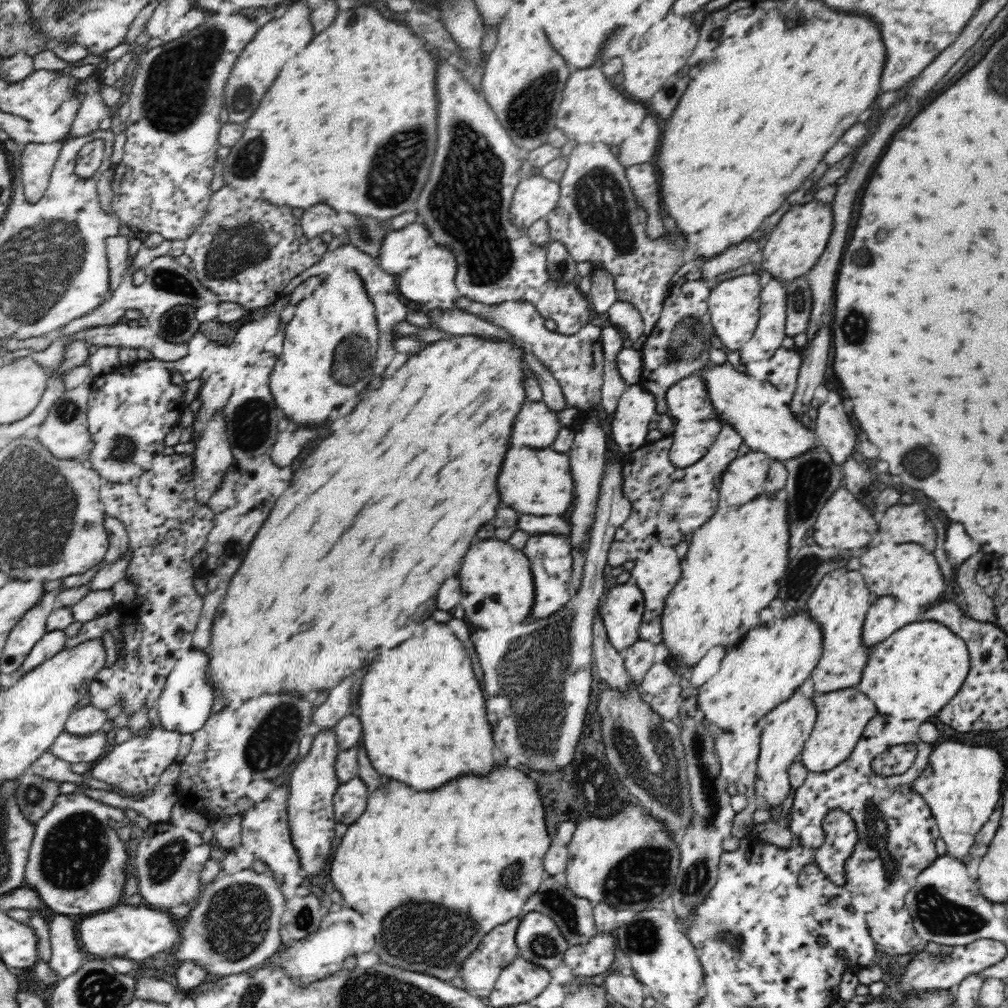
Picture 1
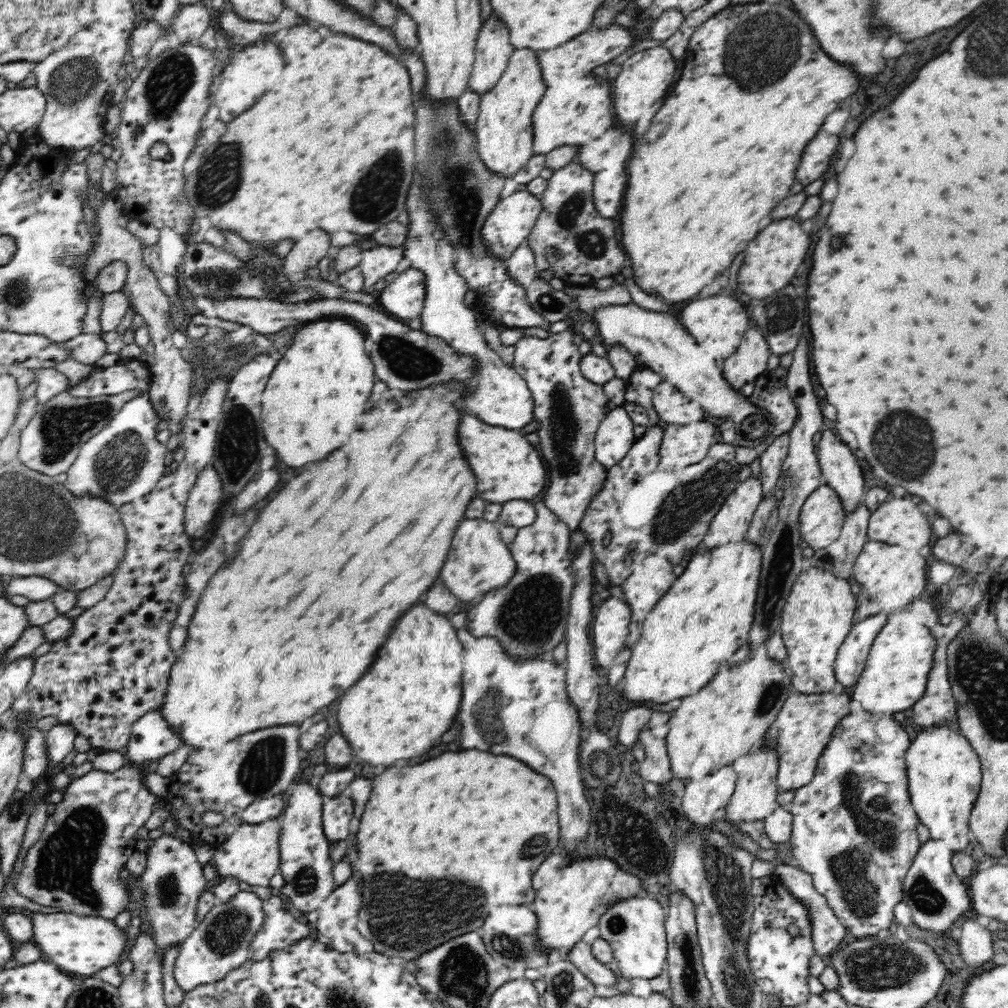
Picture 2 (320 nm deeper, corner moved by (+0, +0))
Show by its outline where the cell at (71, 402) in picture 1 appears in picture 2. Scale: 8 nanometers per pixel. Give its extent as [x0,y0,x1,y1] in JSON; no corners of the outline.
[20,390,133,476]

